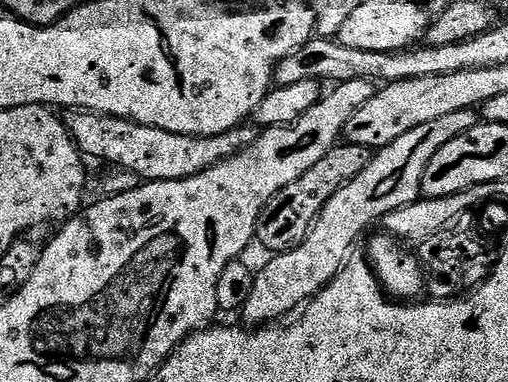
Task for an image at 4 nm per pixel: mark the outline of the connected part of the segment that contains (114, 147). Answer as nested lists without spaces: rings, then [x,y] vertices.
[[[80,110],[67,114],[70,115],[65,115],[64,118],[66,131],[70,133],[83,155],[90,157],[91,154],[94,158],[114,162],[110,164],[127,170],[130,174],[135,174],[138,179],[148,182],[180,180],[196,176],[251,146],[260,133],[257,125],[243,124],[228,132],[220,132],[212,136],[177,134],[145,126],[130,118],[117,118],[111,114],[95,114],[92,110]]]

